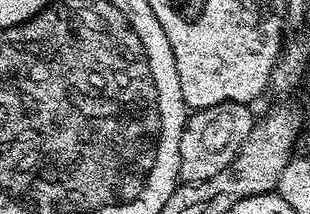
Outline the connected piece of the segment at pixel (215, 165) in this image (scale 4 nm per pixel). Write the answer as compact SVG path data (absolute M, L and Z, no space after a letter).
M224 103L194 110L186 118L185 128L179 137L179 179L182 184L211 181L215 173L223 173L223 169L227 169L231 161L235 161L235 157L243 149L243 141L247 141L253 128L255 122L253 109L252 106L243 103Z

